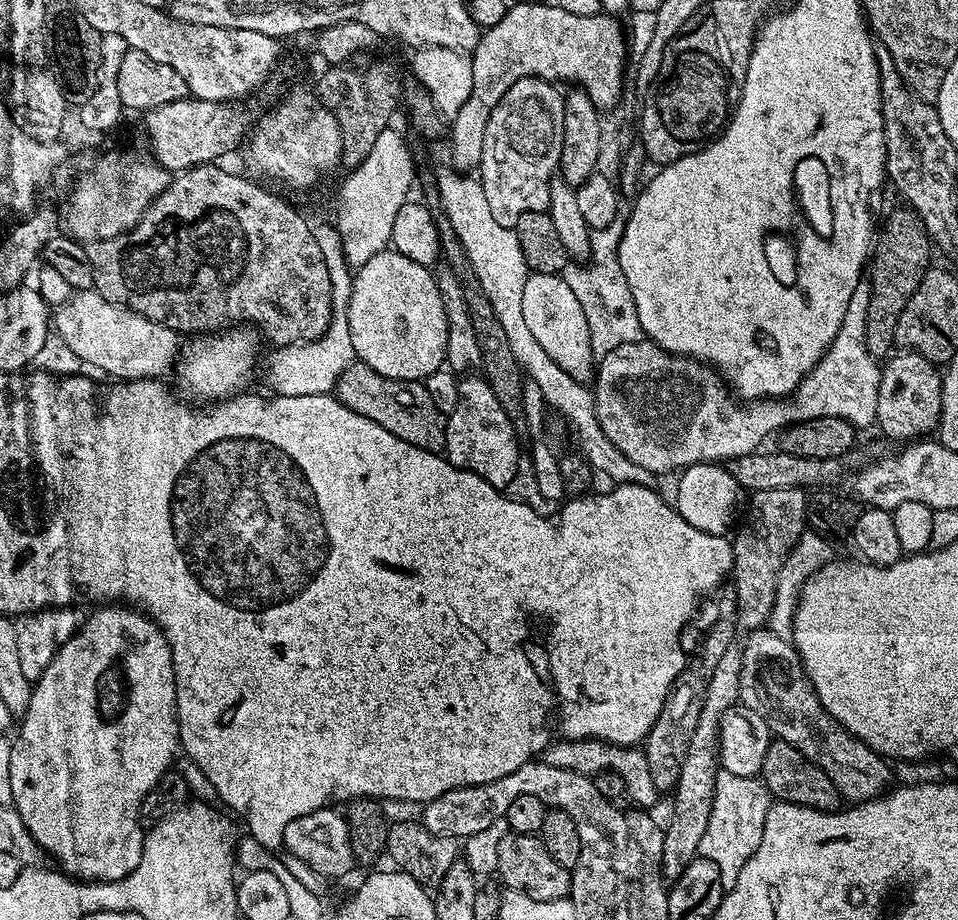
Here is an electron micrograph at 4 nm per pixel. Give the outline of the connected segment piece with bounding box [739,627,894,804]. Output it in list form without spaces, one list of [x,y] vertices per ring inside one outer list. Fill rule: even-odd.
[[[767,627],[749,631],[747,636],[748,641],[742,649],[739,703],[759,714],[775,739],[794,746],[794,750],[821,768],[845,801],[863,804],[865,800],[874,800],[889,791],[894,784],[893,765],[861,744],[842,725],[834,723],[812,691],[795,647],[785,637],[768,631]],[[783,672],[784,676],[780,676]]]

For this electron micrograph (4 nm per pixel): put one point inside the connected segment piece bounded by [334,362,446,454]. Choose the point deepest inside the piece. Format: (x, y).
(404, 407)

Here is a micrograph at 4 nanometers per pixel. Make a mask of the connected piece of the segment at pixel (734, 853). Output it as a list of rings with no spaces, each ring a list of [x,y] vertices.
[[[717,771],[714,786],[714,806],[710,810],[710,822],[706,834],[702,834],[699,855],[710,858],[722,870],[722,886],[727,890],[734,886],[742,866],[758,850],[758,842],[764,833],[770,796],[767,791],[748,792],[747,775],[740,772]]]

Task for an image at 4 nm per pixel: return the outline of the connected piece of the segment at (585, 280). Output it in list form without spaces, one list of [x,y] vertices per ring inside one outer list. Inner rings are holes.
[[[619,212],[608,226],[591,231],[591,254],[584,265],[570,262],[563,270],[563,278],[582,307],[586,317],[587,330],[590,331],[591,350],[599,358],[616,350],[618,346],[643,339],[641,322],[638,321],[637,306],[630,294],[629,283],[622,273],[621,260],[618,258],[618,246],[625,233],[628,215]]]

